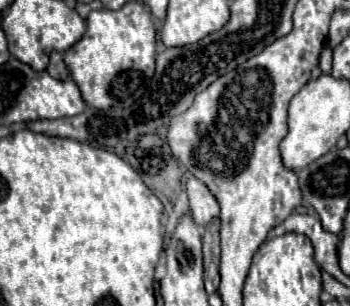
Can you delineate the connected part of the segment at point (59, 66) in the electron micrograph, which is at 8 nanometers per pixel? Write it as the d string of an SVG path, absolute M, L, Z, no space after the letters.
M52 52L52 54L50 54L48 74L50 74L52 78L58 78L58 80L62 80L62 78L70 78L68 66L66 66L66 62L64 62L64 56L62 56L60 52Z

